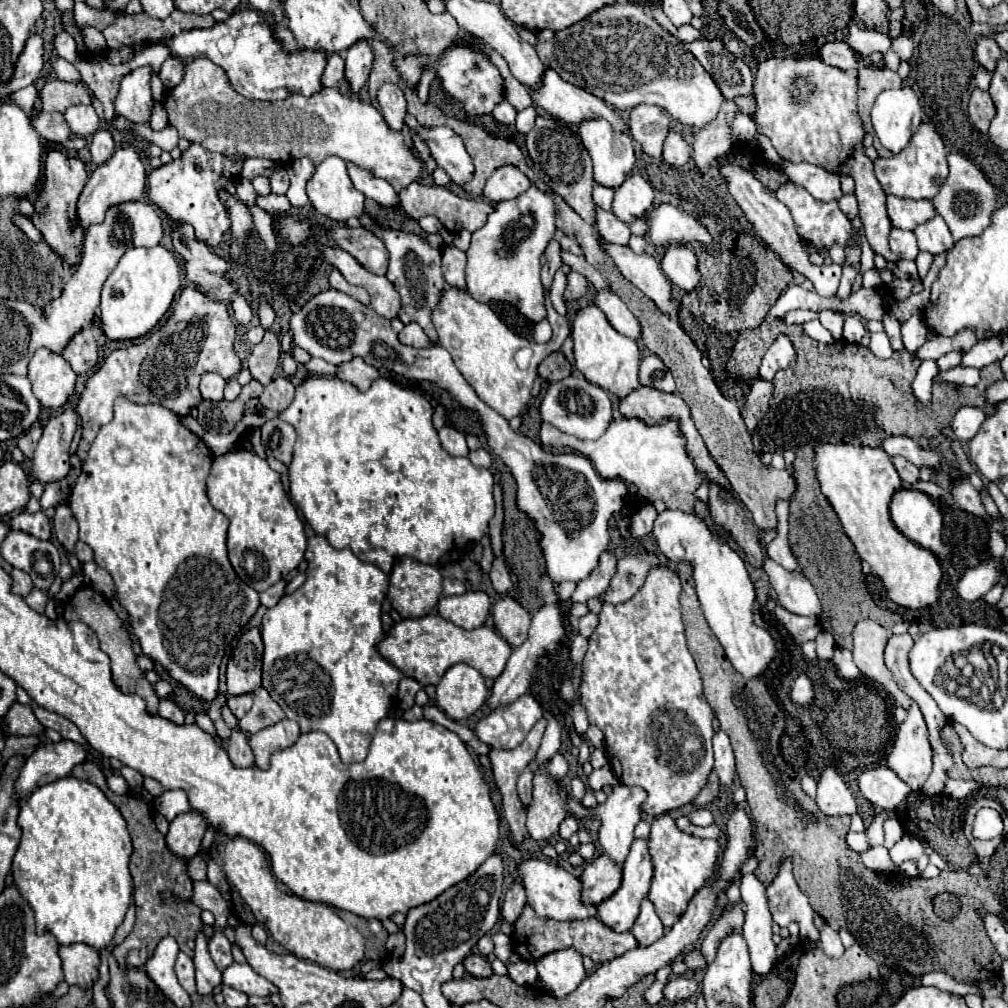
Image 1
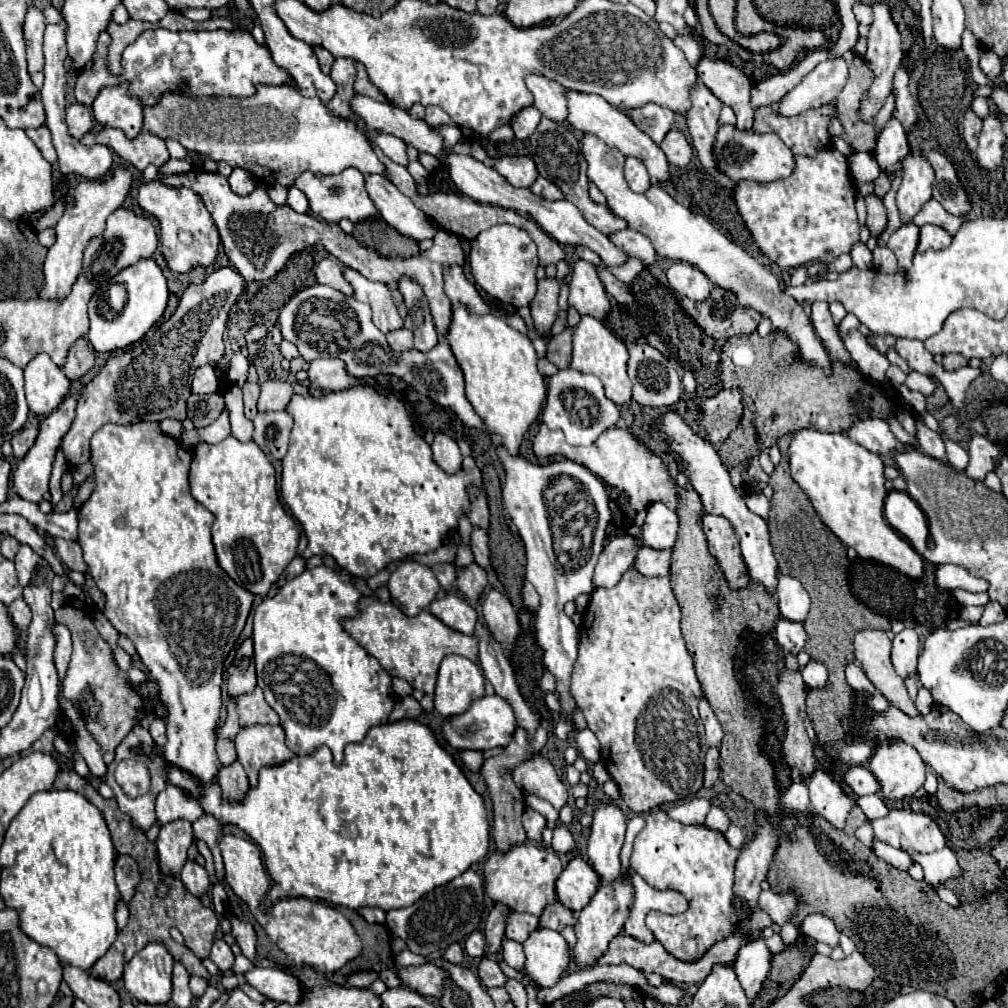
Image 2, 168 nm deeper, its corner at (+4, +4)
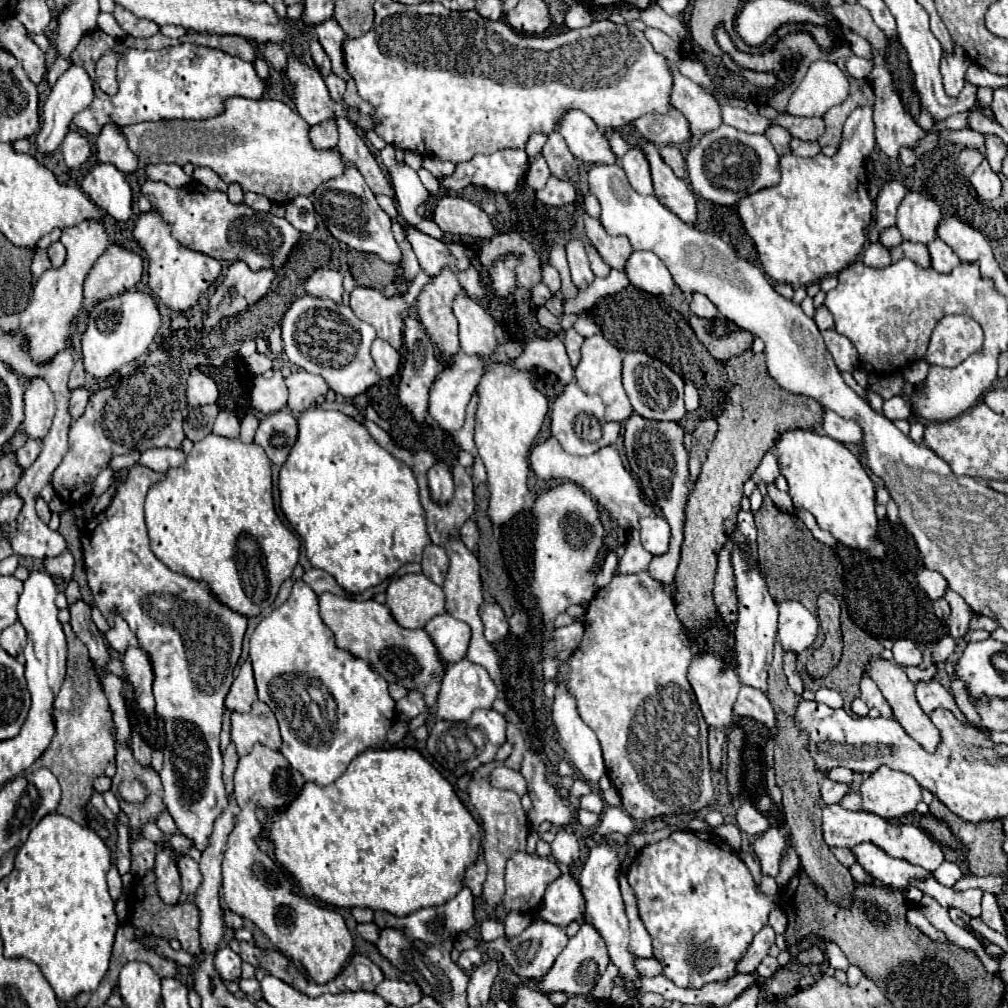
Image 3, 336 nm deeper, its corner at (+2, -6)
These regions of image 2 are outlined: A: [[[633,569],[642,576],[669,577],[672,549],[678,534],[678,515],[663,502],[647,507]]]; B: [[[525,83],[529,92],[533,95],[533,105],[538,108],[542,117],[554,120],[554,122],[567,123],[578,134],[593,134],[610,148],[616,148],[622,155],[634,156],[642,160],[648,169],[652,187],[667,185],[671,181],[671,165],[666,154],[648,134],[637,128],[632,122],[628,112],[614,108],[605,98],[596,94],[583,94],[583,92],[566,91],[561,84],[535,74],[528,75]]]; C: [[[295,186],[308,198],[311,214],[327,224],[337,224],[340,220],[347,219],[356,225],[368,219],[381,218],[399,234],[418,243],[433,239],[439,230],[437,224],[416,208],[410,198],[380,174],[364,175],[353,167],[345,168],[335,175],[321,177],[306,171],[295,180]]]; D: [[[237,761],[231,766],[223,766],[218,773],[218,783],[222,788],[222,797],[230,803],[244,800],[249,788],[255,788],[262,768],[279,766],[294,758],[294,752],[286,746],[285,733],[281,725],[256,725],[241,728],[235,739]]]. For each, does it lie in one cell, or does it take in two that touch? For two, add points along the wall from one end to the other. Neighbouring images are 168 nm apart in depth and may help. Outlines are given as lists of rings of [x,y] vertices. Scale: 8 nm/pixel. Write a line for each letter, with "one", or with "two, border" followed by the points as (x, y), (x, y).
A: two, border (640, 544), (642, 543), (656, 549), (670, 549)
B: two, border (567, 91), (567, 107), (567, 122)
C: two, border (365, 175), (364, 182), (367, 193), (379, 212), (380, 217)
D: two, border (236, 761), (243, 768), (249, 787)

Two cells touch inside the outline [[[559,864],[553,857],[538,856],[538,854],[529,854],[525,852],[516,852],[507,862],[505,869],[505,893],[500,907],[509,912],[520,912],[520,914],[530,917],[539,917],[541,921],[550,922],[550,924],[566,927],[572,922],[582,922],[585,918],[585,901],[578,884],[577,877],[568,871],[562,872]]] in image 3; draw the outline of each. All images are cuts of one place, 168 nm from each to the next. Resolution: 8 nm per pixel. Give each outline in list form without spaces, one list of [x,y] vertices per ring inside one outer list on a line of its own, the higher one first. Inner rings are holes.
[[[516,852],[507,862],[505,869],[505,893],[500,907],[509,912],[520,912],[520,914],[537,917],[540,911],[542,898],[548,886],[559,878],[562,870],[553,857],[538,856],[538,854],[529,854],[525,852]]]
[[[562,872],[546,889],[537,917],[563,927],[582,922],[586,918],[585,901],[577,877]]]

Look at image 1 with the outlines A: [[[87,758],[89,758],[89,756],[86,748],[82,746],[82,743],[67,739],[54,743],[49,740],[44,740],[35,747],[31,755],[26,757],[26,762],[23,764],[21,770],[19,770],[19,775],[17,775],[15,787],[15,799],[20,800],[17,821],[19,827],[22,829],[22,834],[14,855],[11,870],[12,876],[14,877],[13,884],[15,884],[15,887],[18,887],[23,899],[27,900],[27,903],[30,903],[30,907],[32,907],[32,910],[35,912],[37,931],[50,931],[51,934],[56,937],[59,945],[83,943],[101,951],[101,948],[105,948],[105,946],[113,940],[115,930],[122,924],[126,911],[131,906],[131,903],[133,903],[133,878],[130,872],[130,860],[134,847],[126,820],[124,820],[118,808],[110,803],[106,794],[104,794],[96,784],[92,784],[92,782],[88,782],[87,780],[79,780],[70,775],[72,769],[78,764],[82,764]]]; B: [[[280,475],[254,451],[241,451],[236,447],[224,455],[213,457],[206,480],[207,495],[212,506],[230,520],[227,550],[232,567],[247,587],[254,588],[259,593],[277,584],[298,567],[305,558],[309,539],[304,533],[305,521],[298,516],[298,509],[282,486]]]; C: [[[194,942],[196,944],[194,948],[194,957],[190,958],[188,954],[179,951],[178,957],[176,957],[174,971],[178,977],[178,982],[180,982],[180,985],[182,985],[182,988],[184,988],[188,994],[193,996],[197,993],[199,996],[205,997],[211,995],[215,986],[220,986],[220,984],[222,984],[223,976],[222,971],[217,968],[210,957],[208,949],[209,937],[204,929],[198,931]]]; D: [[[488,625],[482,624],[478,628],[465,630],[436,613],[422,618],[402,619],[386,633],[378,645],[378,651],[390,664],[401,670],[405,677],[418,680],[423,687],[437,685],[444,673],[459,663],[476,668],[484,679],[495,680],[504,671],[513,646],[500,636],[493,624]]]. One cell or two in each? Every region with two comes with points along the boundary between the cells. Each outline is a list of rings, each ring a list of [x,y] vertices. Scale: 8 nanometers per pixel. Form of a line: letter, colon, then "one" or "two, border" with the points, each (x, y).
A: two, border (69, 775), (40, 785), (20, 800)
B: one
C: two, border (193, 958), (194, 980), (197, 992)
D: one

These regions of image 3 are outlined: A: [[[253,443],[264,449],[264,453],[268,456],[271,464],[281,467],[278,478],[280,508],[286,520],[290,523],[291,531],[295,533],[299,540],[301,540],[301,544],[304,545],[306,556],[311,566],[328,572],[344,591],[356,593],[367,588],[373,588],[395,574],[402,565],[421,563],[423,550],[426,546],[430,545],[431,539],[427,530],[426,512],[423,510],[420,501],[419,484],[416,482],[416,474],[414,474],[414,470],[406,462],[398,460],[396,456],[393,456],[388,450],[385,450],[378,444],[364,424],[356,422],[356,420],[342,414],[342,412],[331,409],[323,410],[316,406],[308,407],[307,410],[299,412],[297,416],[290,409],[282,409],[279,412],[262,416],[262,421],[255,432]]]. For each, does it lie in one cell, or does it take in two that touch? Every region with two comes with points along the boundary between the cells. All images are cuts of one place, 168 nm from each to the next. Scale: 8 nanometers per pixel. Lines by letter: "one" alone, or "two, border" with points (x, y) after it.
A: two, border (296, 416), (297, 436), (281, 467)

